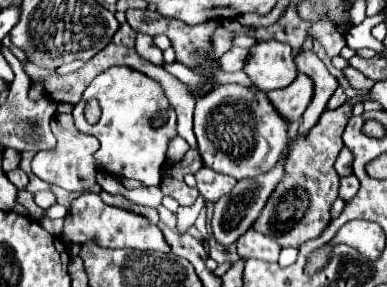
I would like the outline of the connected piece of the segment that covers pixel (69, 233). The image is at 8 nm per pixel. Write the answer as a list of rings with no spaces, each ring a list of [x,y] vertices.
[[[85,192],[77,200],[71,202],[69,214],[65,216],[63,238],[65,238],[65,242],[71,242],[71,244],[95,242],[101,248],[133,248],[133,250],[171,252],[171,246],[165,242],[165,236],[157,224],[151,224],[141,214],[121,210],[115,206],[107,206],[99,198],[99,194],[93,194],[93,192]]]

